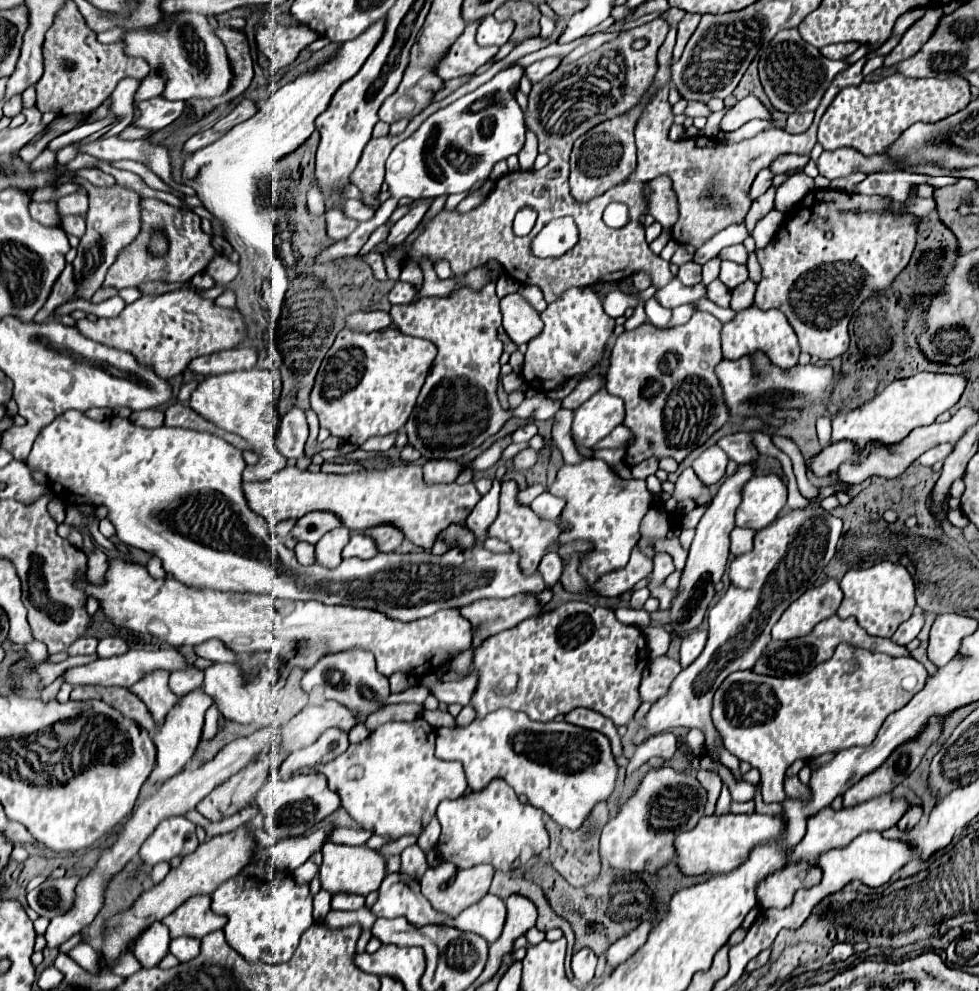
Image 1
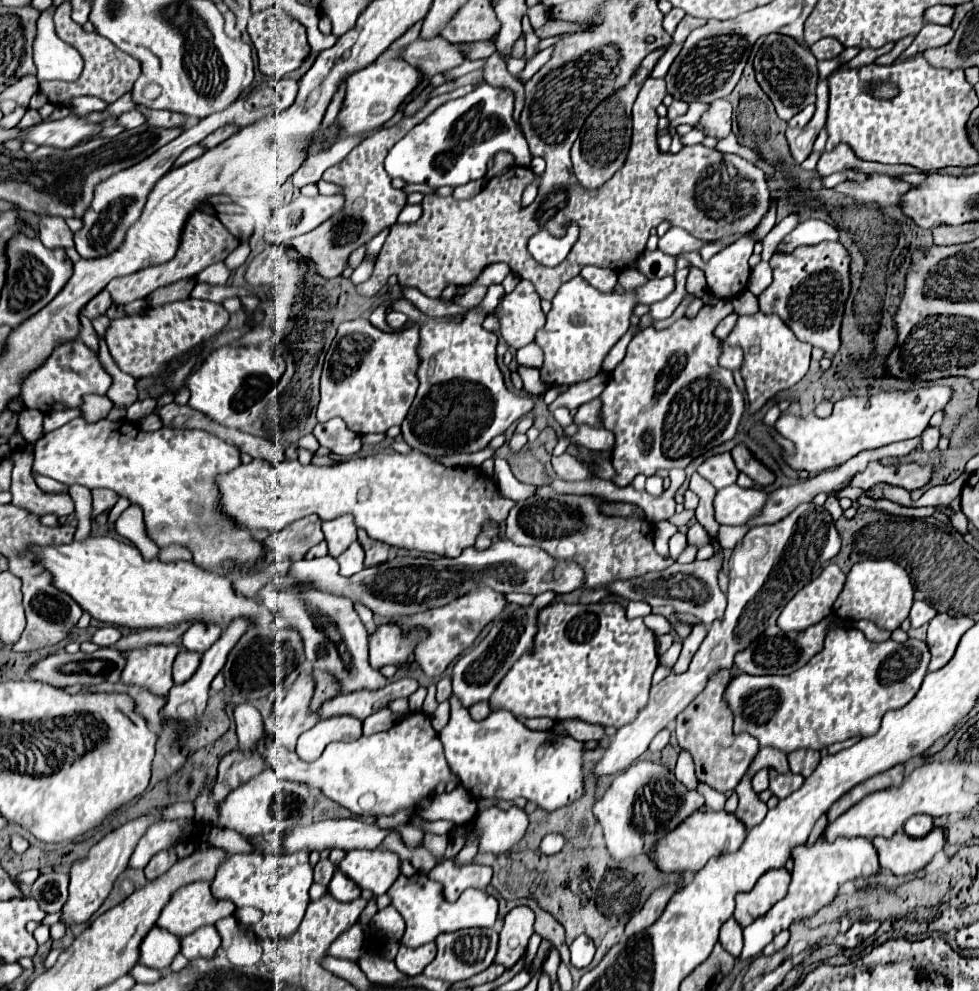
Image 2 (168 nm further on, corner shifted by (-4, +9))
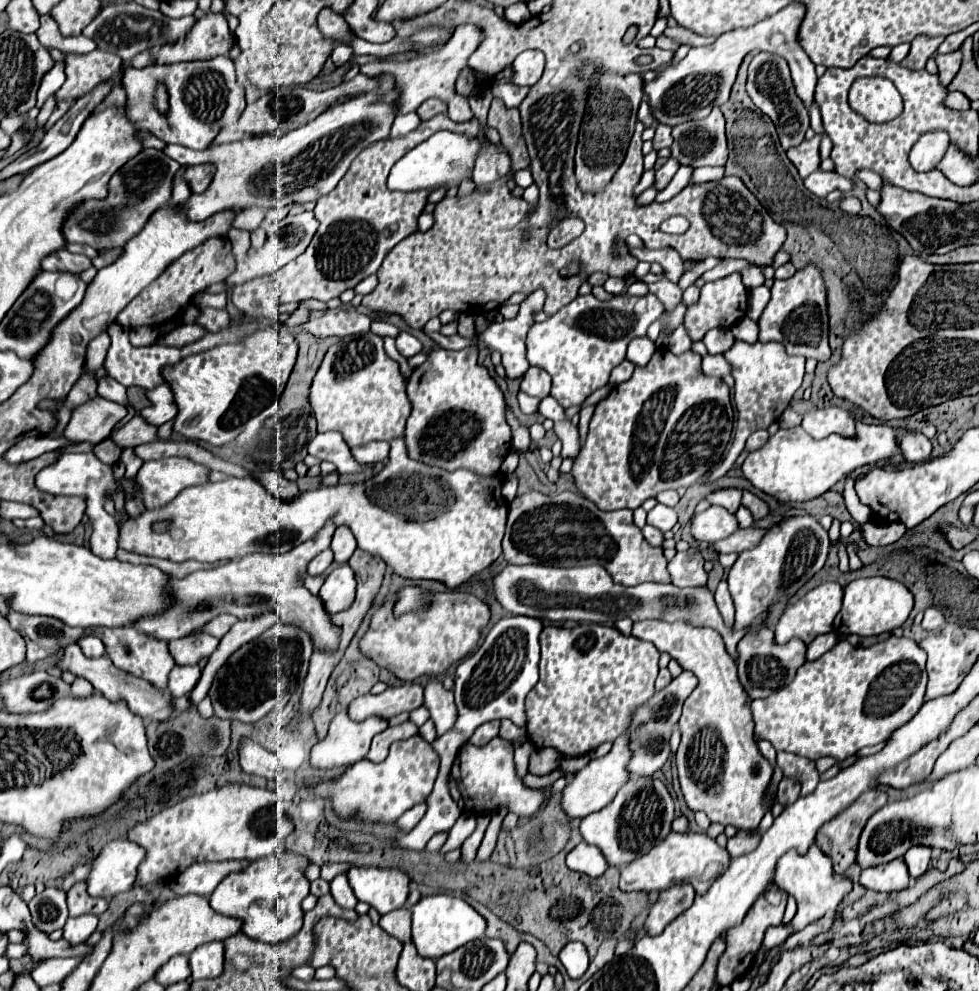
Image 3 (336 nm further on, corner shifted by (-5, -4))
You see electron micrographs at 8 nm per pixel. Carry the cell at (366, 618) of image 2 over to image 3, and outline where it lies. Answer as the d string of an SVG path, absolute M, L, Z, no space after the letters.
M339 565L325 579L319 597L323 597L323 607L329 615L345 611L355 597L355 575L349 565Z

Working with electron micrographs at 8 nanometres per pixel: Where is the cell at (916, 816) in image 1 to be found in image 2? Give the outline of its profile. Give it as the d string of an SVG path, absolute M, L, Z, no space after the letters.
M916 814L914 818L910 818L906 824L904 824L904 832L908 834L908 836L914 836L914 838L918 838L918 836L924 836L924 834L928 834L932 830L932 818L928 816L928 814Z

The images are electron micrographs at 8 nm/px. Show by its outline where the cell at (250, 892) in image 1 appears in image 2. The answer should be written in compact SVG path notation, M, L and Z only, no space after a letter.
M308 850L294 854L232 854L218 868L216 878L212 880L212 894L218 900L230 900L236 908L254 906L262 910L262 920L256 922L254 932L260 940L288 938L300 926L304 912L308 908L308 890L312 886L312 866L308 864Z

